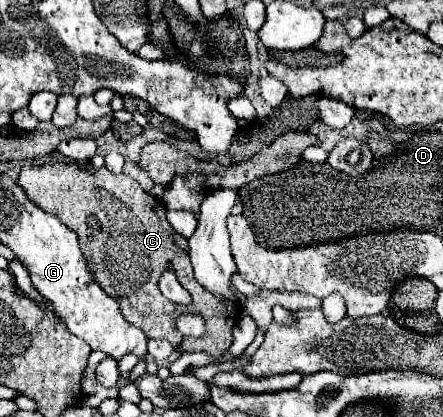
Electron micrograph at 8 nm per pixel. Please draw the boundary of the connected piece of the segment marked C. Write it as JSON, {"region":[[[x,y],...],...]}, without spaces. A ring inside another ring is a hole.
{"region":[[[89,162],[23,166],[17,182],[27,196],[37,202],[37,206],[57,216],[77,234],[89,272],[95,282],[119,302],[121,314],[129,324],[141,328],[147,338],[167,340],[175,350],[207,354],[225,354],[229,350],[233,342],[231,330],[239,318],[239,306],[229,300],[221,300],[195,280],[189,260],[189,242],[171,228],[165,218],[167,208],[161,200],[139,188],[133,178],[111,174],[105,166],[95,170]],[[89,216],[97,218],[99,228],[91,228],[87,224]],[[171,264],[193,296],[193,304],[183,306],[181,312],[197,312],[207,320],[207,332],[203,338],[185,338],[173,328],[175,304],[165,300],[157,288],[161,274]]]}

